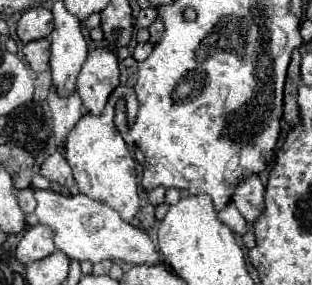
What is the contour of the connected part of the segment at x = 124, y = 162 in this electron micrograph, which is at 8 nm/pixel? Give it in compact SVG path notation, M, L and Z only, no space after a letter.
M114 88L114 92L110 94L108 104L100 116L84 114L78 120L78 124L72 128L72 132L66 138L64 156L74 172L76 186L82 194L114 208L126 222L132 222L132 218L138 212L136 160L134 160L132 150L122 140L120 132L116 130L116 126L112 124L116 100L118 100L118 88Z

